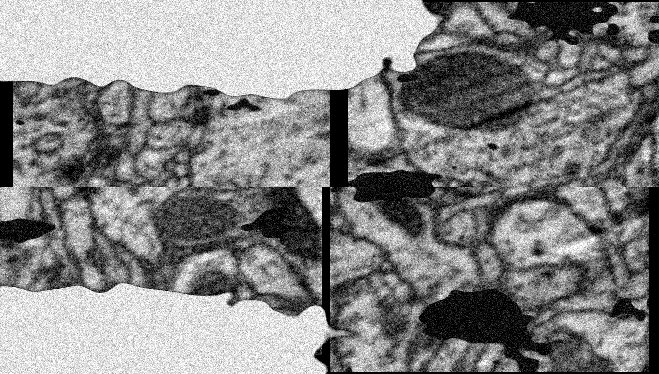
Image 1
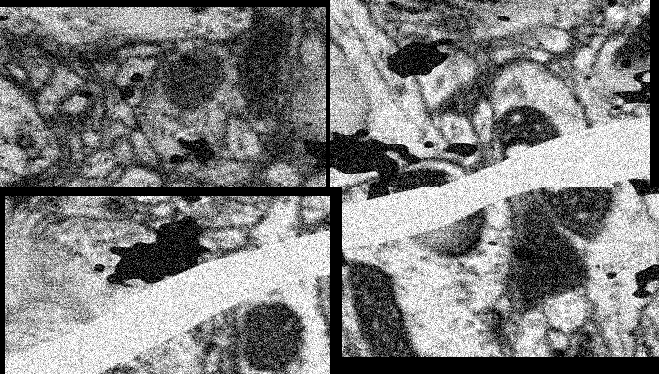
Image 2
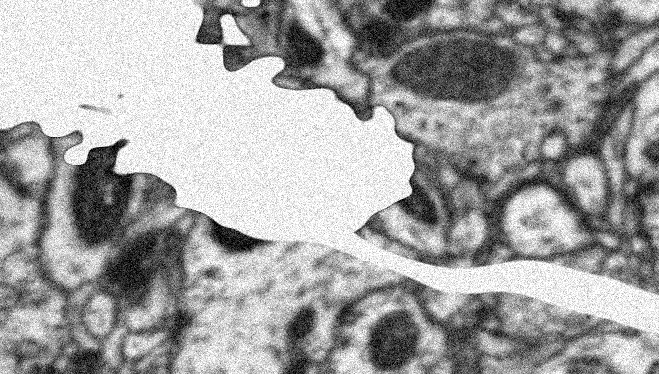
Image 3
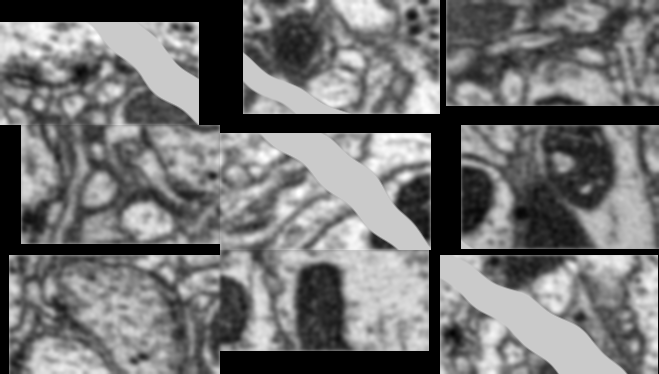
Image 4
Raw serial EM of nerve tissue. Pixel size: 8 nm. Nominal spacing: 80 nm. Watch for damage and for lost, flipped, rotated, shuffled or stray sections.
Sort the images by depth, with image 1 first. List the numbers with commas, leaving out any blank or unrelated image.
1, 3, 4, 2

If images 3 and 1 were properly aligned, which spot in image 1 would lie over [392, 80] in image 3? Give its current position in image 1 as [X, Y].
[407, 99]

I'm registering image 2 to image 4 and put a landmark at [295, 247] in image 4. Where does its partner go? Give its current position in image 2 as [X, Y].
[320, 210]

